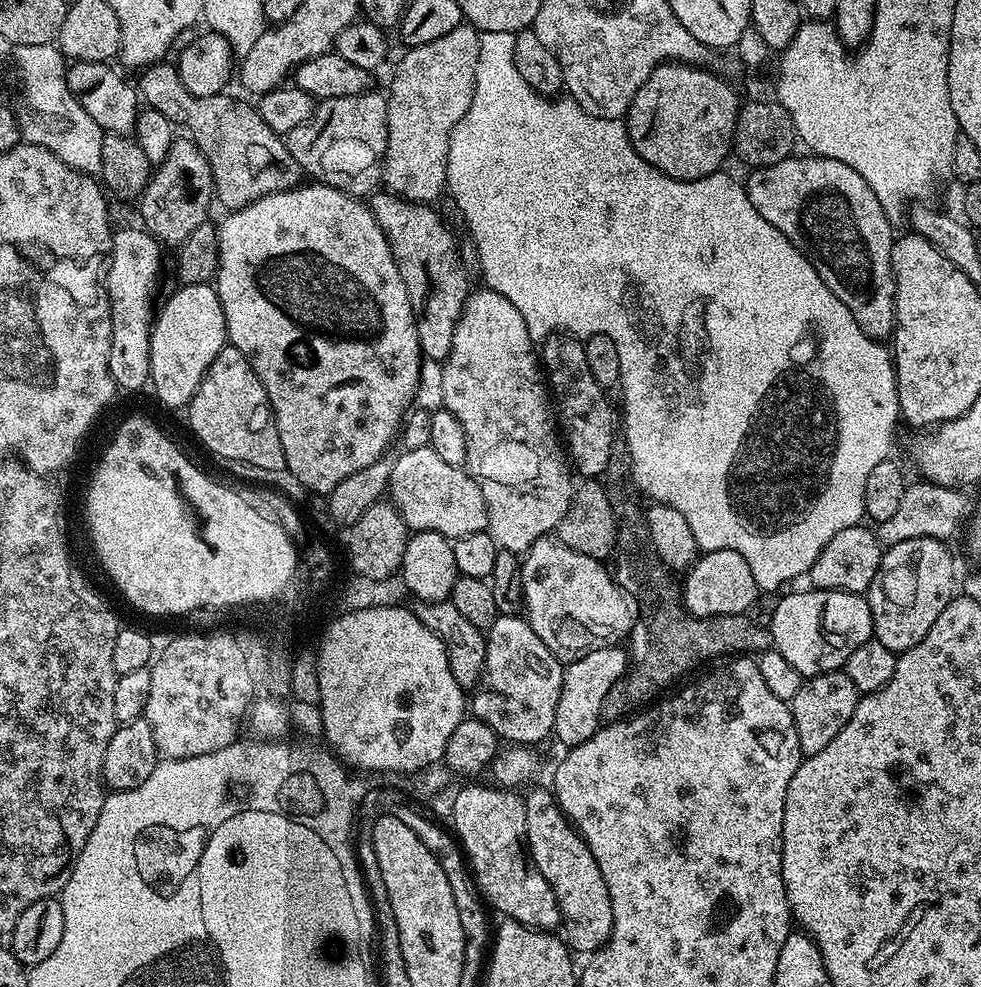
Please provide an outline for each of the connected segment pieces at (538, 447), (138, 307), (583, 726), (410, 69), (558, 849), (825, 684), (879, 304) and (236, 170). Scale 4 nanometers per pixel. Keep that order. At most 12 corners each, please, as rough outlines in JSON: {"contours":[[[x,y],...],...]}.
{"contours":[[[480,286],[440,372],[501,549],[574,491],[518,306]],[[112,234],[106,295],[110,374],[136,392],[150,380],[152,295],[160,241]],[[591,647],[565,667],[555,739],[581,744],[601,727],[602,698],[630,656]],[[480,33],[408,48],[388,97],[382,184],[428,204],[474,98]],[[547,787],[524,796],[524,839],[573,953],[608,943],[610,890]],[[843,670],[801,683],[790,707],[798,746],[818,754],[861,695]],[[793,154],[748,197],[872,340],[896,331],[893,221],[846,162]],[[172,62],[138,96],[210,162],[225,209],[295,188],[302,173],[259,107],[198,98]]]}

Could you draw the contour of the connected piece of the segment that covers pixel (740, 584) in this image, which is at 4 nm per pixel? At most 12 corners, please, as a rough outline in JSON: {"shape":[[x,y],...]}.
{"shape":[[738,550],[682,576],[692,616],[743,616],[760,595]]}

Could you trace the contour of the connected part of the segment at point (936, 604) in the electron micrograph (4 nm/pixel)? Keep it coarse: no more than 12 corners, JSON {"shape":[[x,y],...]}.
{"shape":[[945,541],[881,555],[866,599],[872,635],[899,654],[957,595]]}

